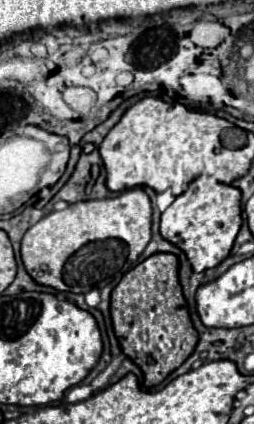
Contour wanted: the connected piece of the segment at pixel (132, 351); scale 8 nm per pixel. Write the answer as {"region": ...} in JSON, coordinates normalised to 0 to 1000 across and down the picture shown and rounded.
{"region":[[[622,594],[528,627],[441,684],[441,769],[488,835],[528,849],[567,882],[598,873],[598,910],[693,873],[772,821],[780,783],[732,731],[717,675],[701,665],[701,608]]]}

